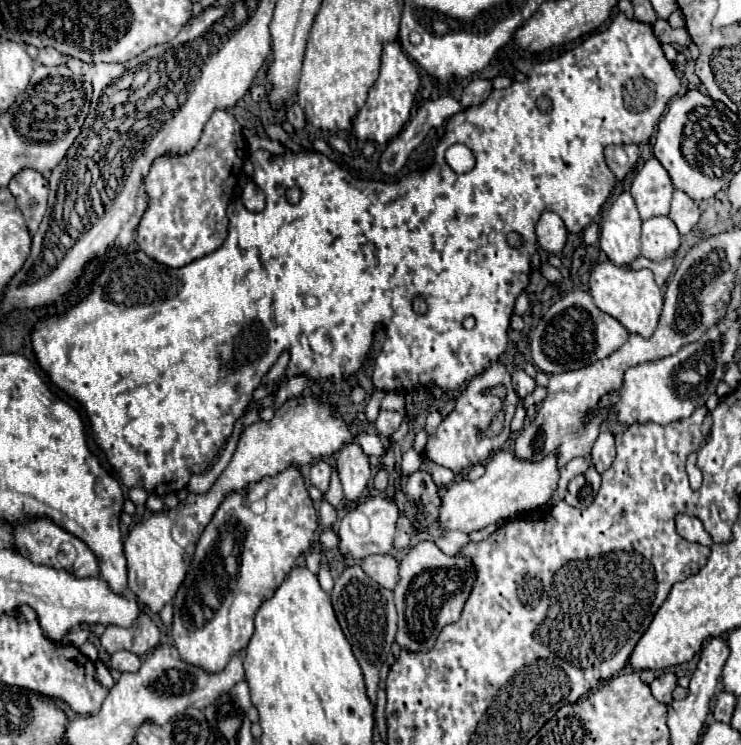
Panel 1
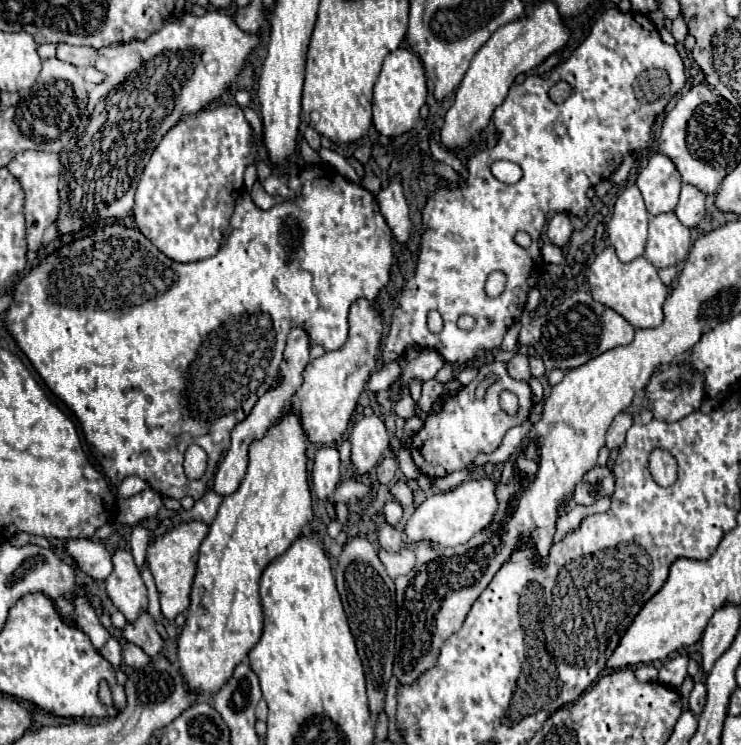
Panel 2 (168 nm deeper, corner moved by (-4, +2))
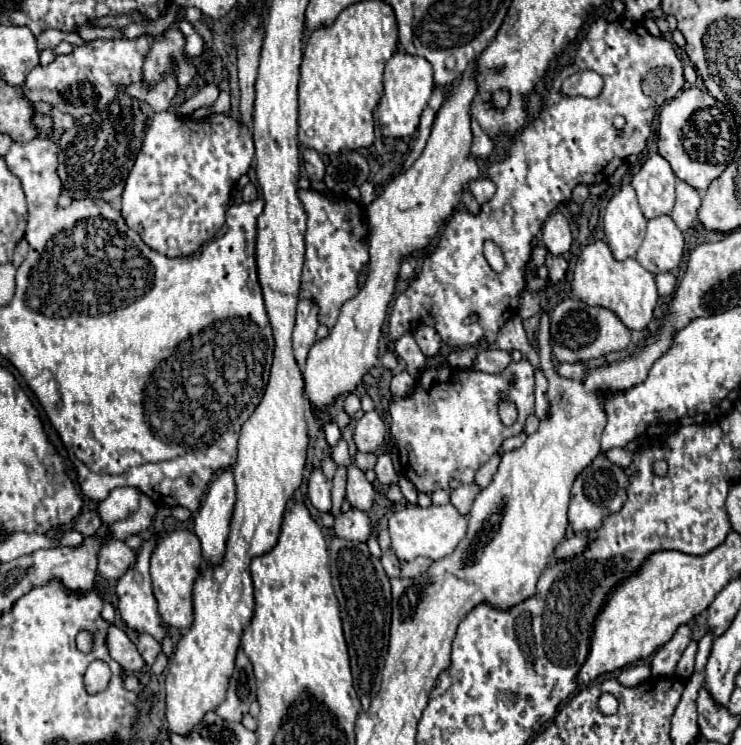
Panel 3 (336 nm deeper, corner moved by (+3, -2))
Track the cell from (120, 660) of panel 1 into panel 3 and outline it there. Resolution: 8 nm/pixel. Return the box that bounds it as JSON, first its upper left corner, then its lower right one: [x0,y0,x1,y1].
[107,625,145,673]

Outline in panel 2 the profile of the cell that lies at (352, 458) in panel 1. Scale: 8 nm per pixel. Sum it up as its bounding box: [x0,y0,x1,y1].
[352,415,390,473]

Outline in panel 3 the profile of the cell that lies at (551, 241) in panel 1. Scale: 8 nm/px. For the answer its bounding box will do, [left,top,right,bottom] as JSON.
[543,213,571,255]

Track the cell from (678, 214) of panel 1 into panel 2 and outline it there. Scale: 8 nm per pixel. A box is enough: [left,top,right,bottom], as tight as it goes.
[674,183,706,227]

